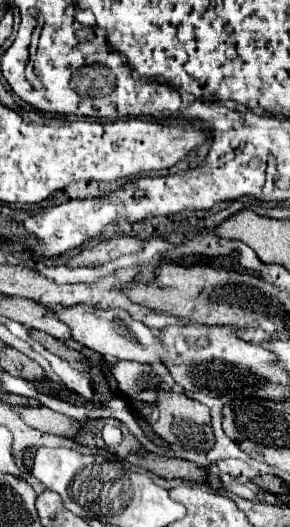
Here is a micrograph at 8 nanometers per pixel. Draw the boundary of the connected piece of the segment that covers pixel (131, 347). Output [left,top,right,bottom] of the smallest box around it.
[55,304,161,364]

